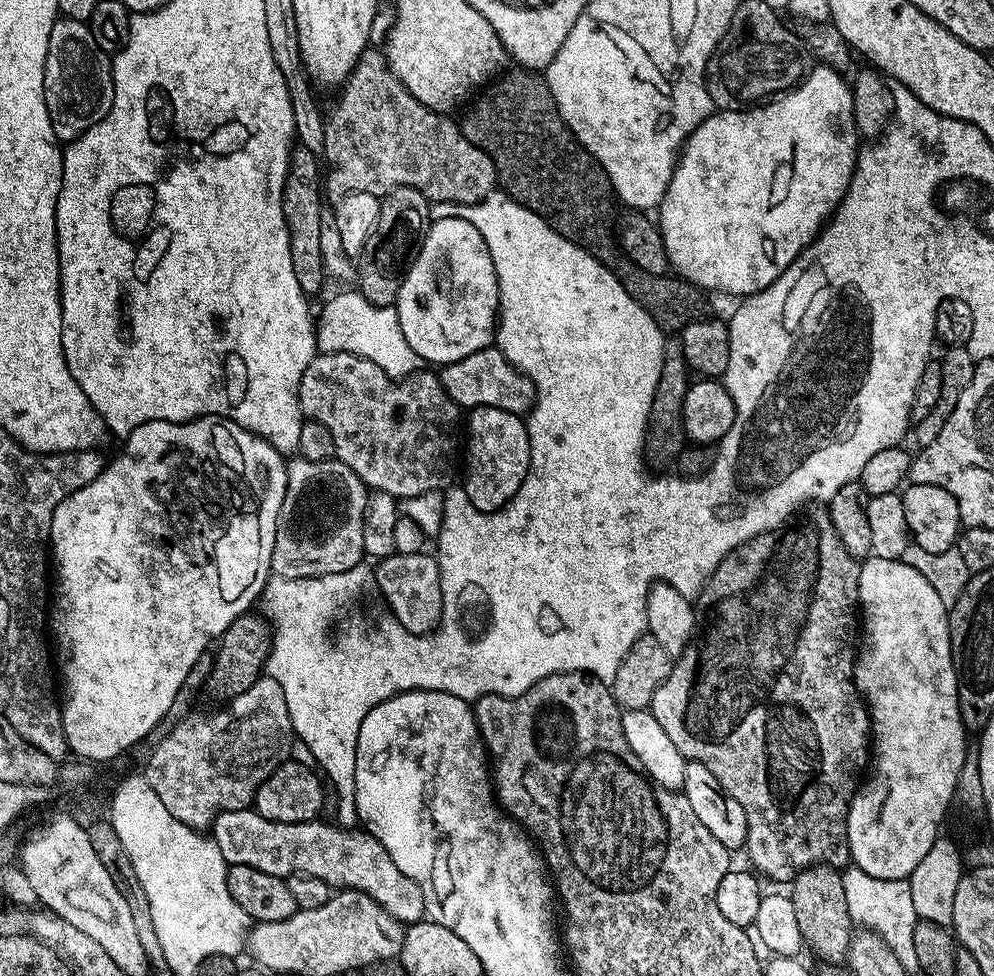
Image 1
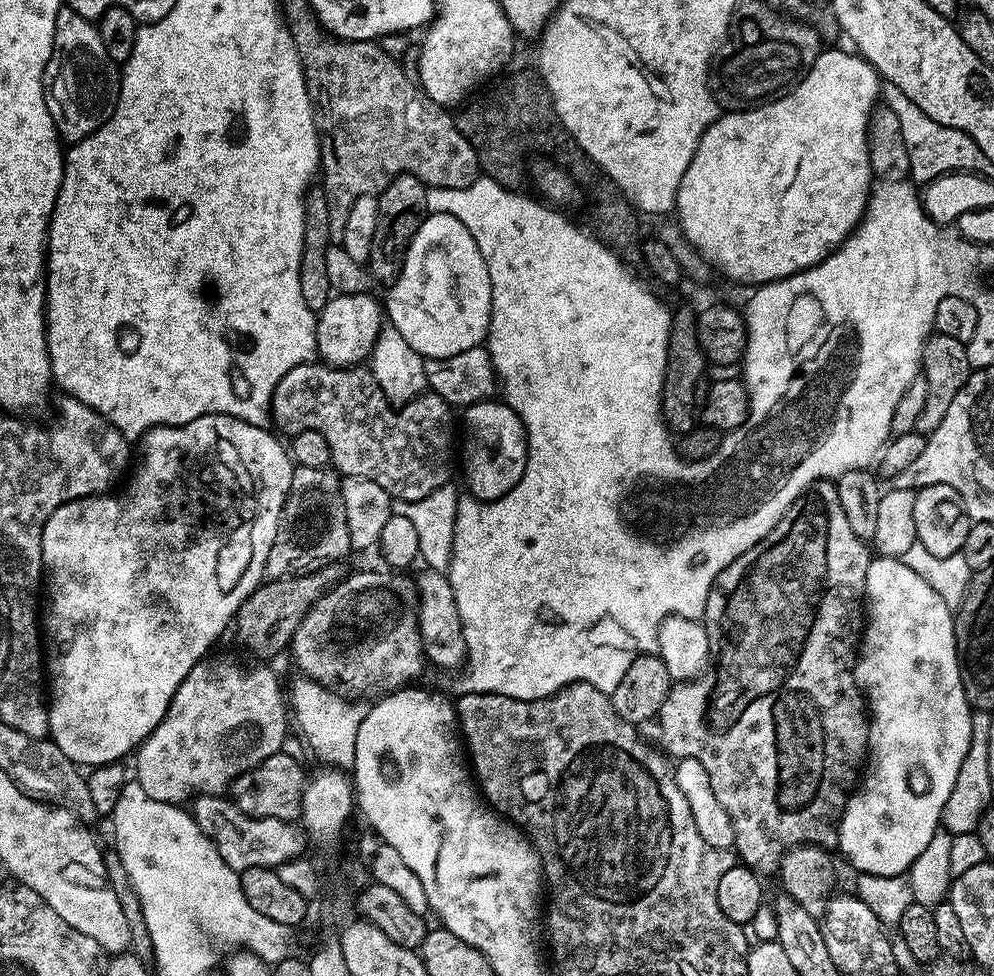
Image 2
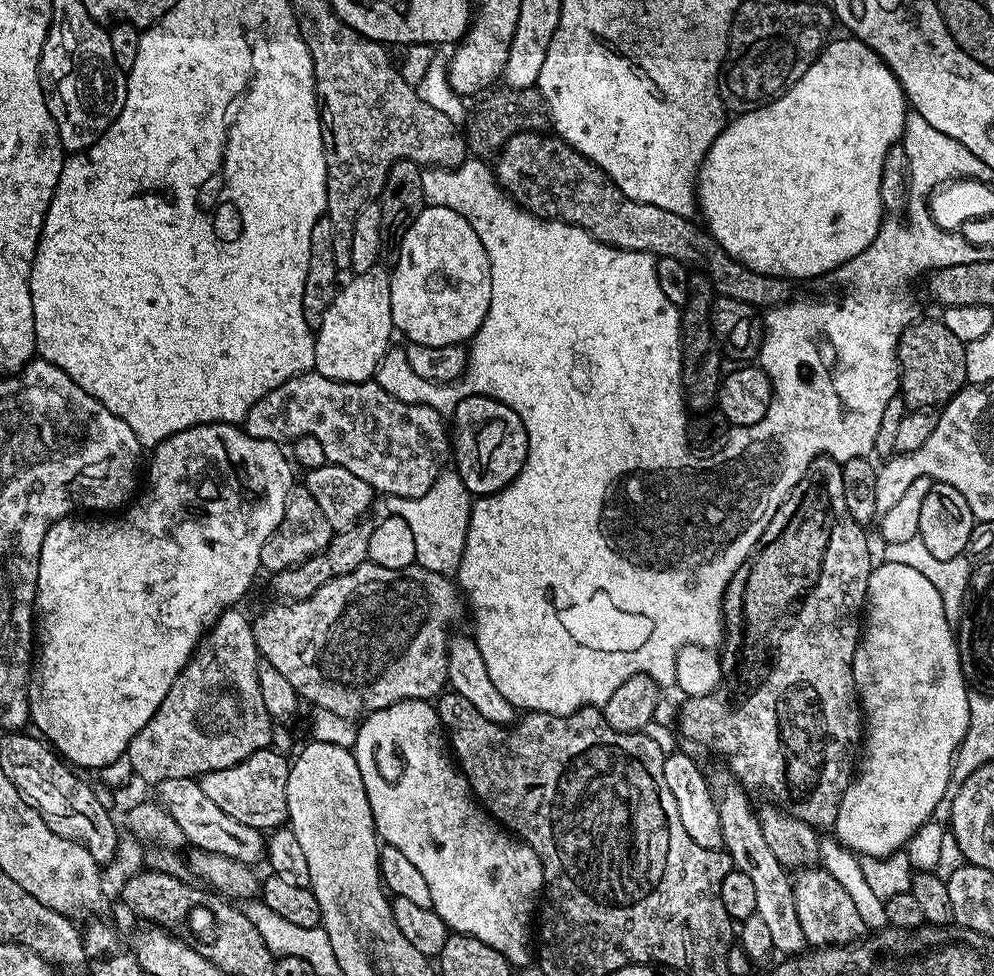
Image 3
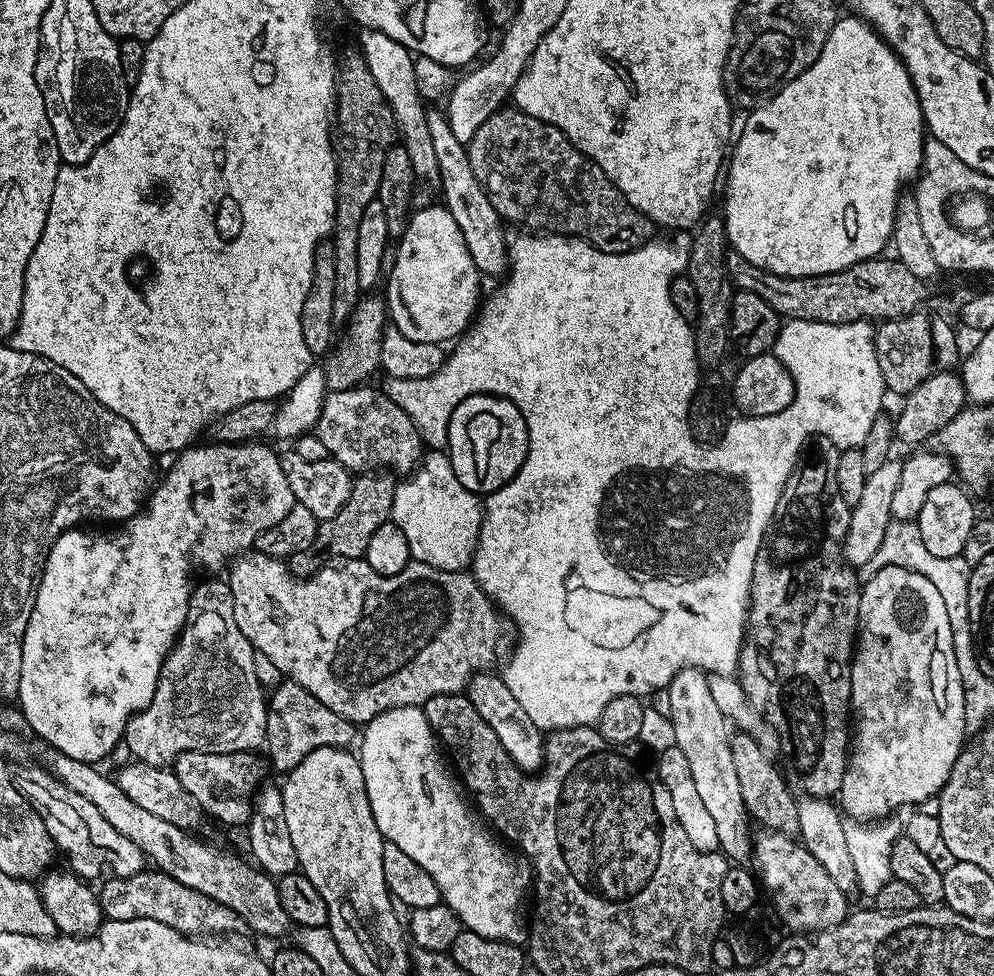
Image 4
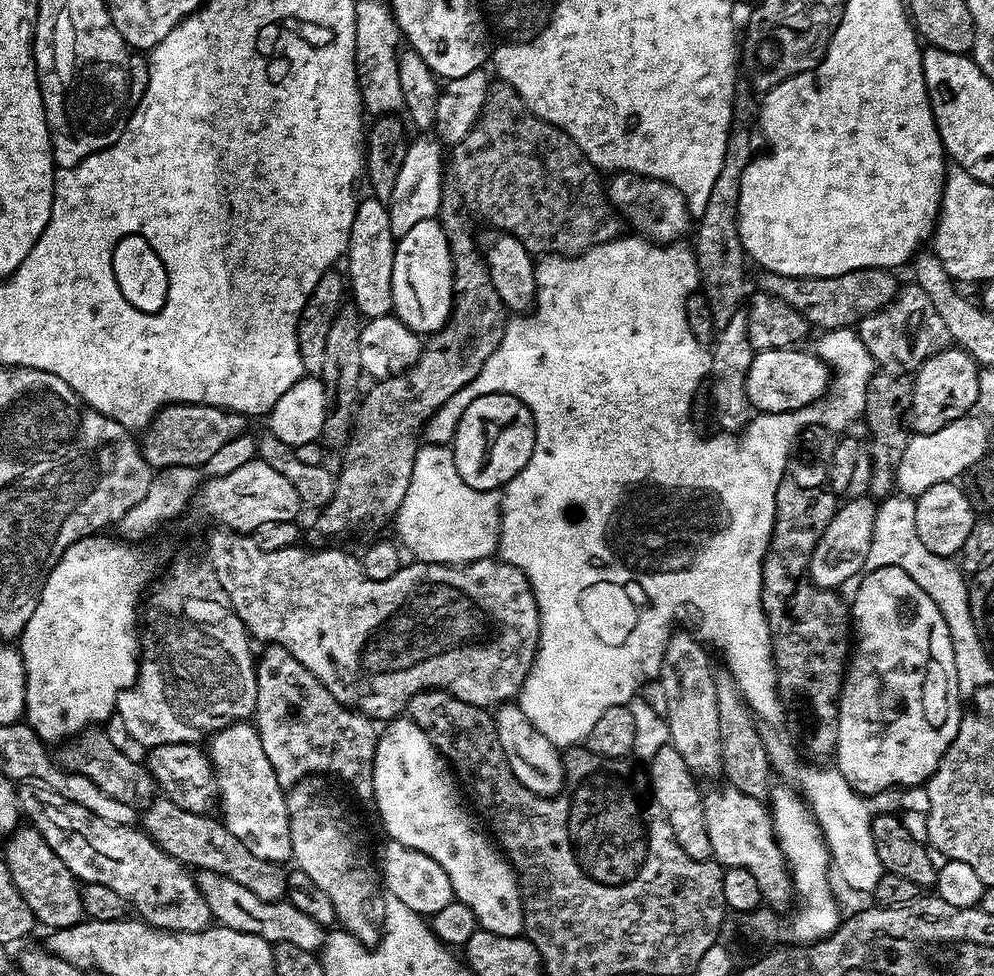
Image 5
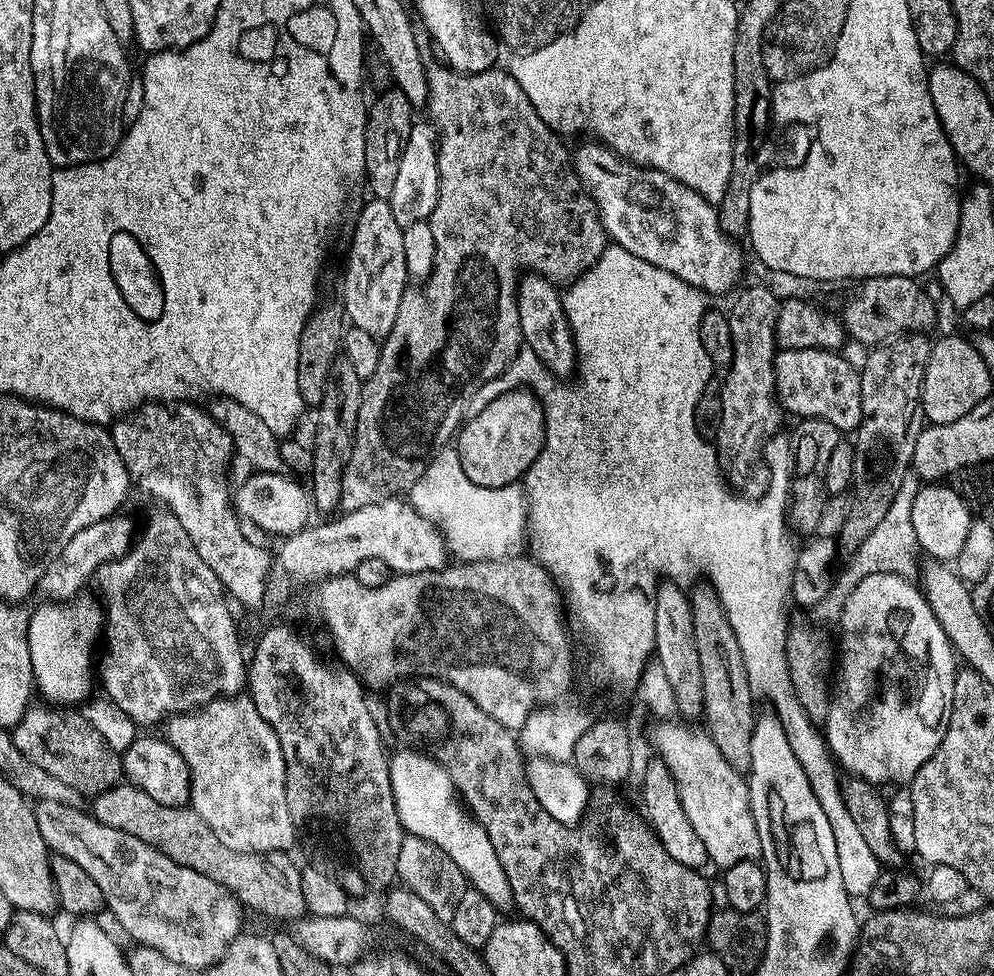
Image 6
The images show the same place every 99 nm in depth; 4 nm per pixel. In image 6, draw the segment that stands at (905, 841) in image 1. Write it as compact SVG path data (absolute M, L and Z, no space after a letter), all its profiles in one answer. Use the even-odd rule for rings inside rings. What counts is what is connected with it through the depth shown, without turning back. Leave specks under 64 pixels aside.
M875 572L869 576L863 576L858 582L858 586L854 586L854 590L843 597L844 613L840 616L840 628L844 631L840 640L838 636L838 680L840 676L840 685L837 688L835 685L834 695L830 700L826 721L826 739L837 765L845 773L860 776L863 780L868 780L877 786L896 784L899 780L910 782L916 777L918 770L931 758L934 750L938 750L948 729L950 710L954 702L954 678L958 671L958 656L946 638L938 618L934 618L923 591L915 583L912 585L907 584L908 582L905 577L897 576L895 572Z

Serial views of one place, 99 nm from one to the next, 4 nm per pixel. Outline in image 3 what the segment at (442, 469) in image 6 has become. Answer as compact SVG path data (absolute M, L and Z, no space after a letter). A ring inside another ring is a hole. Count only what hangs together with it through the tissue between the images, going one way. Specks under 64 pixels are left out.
M445 470L418 498L387 497L387 511L393 516L402 518L410 525L414 534L414 554L416 564L426 570L434 570L434 574L455 577L462 562L462 550L466 546L466 530L470 526L473 495L462 482L459 472Z

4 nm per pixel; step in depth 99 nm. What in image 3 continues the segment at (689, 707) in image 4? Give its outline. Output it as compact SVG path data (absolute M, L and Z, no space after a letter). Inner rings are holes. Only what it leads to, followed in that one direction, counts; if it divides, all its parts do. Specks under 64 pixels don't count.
M721 770L716 777L712 776L710 785L716 800L718 822L722 822L724 848L732 859L733 869L747 874L750 882L754 882L758 901L755 915L762 918L762 923L766 925L773 949L777 953L784 952L780 954L788 958L803 953L809 947L809 942L798 922L798 910L794 910L793 879L790 877L789 869L784 868L782 862L778 862L778 858L774 858L766 837L762 835L760 817L757 809L752 809L752 804L748 801L749 793L727 770Z

